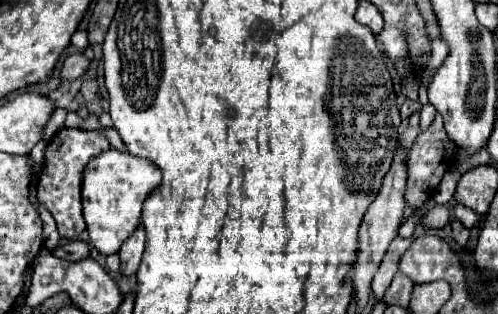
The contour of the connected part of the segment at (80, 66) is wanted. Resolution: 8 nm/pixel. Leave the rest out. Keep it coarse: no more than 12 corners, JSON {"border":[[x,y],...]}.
{"border":[[79,52],[65,58],[61,82],[81,78],[89,60]]}

